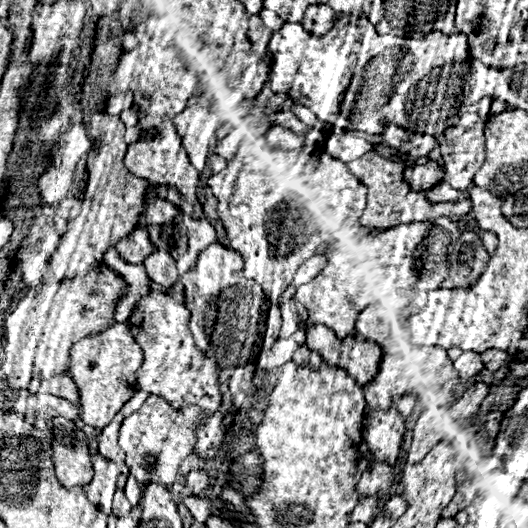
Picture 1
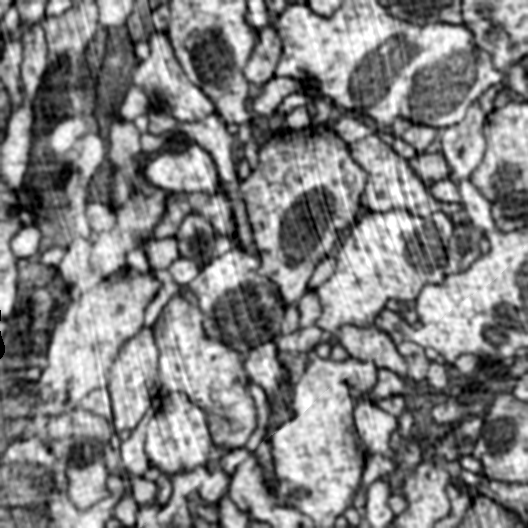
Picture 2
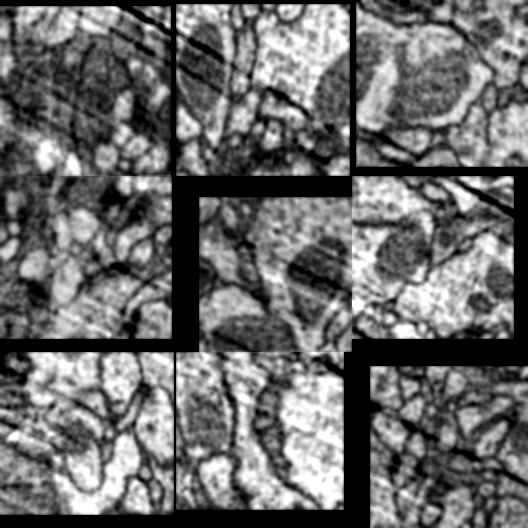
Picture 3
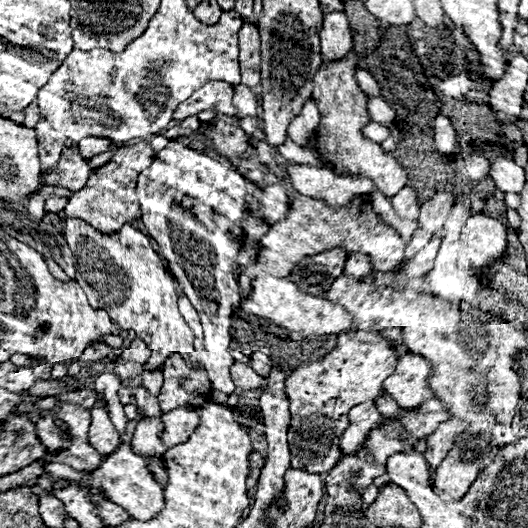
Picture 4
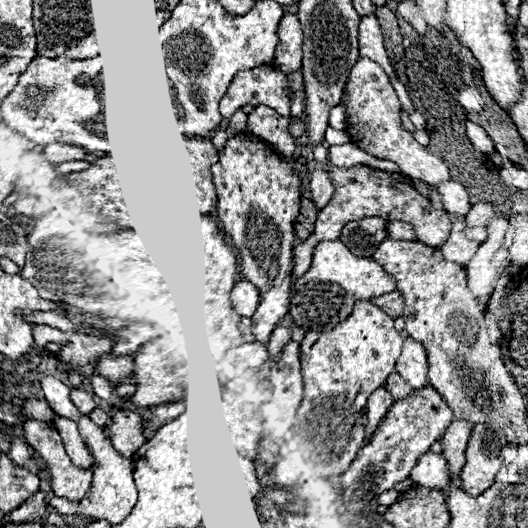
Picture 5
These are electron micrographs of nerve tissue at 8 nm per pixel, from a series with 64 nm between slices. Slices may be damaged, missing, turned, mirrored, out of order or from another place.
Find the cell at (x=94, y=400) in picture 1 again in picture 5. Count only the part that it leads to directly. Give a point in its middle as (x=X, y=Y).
(x=414, y=365)

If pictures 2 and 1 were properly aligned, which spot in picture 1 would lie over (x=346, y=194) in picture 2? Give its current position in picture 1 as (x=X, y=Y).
(x=343, y=217)

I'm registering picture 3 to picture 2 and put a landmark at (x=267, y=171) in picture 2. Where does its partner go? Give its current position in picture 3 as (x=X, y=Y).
(x=267, y=216)

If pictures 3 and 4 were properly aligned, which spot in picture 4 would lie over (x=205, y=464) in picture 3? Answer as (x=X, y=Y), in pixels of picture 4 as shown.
(x=314, y=475)

